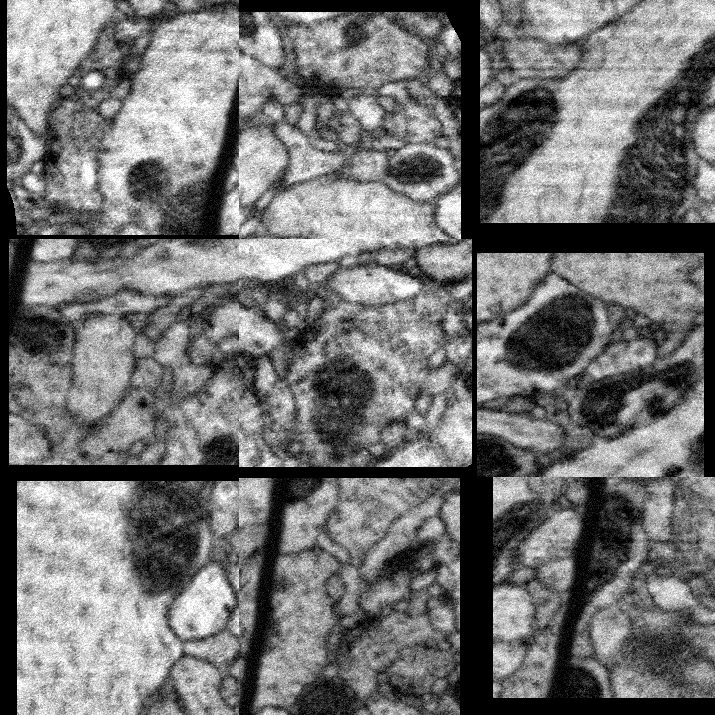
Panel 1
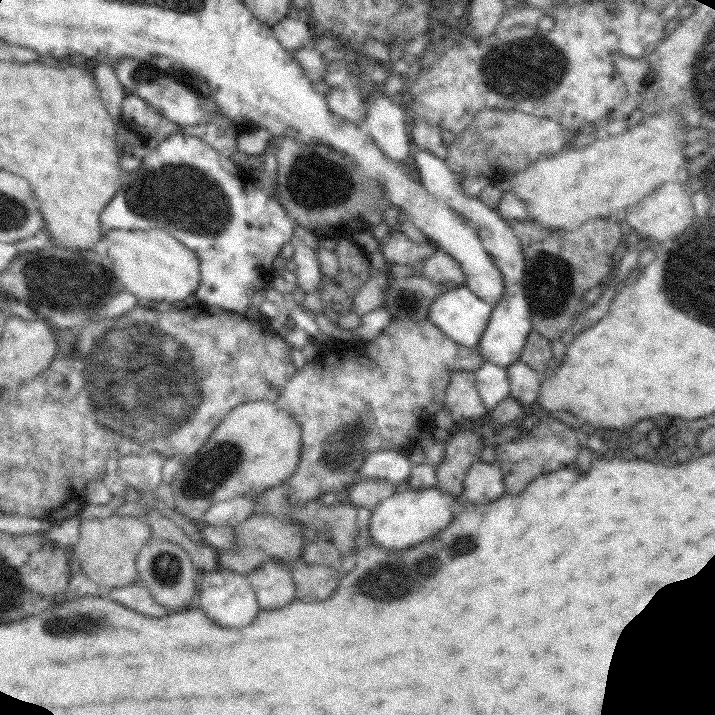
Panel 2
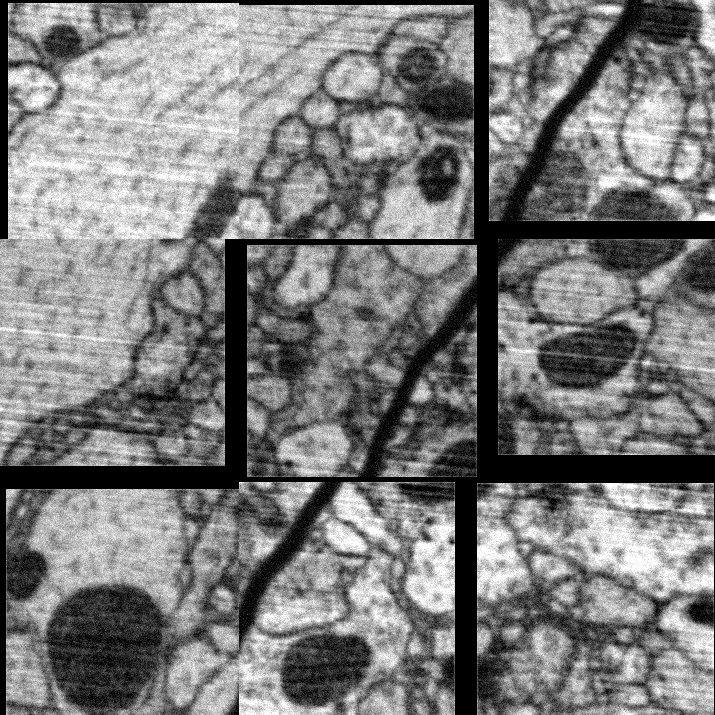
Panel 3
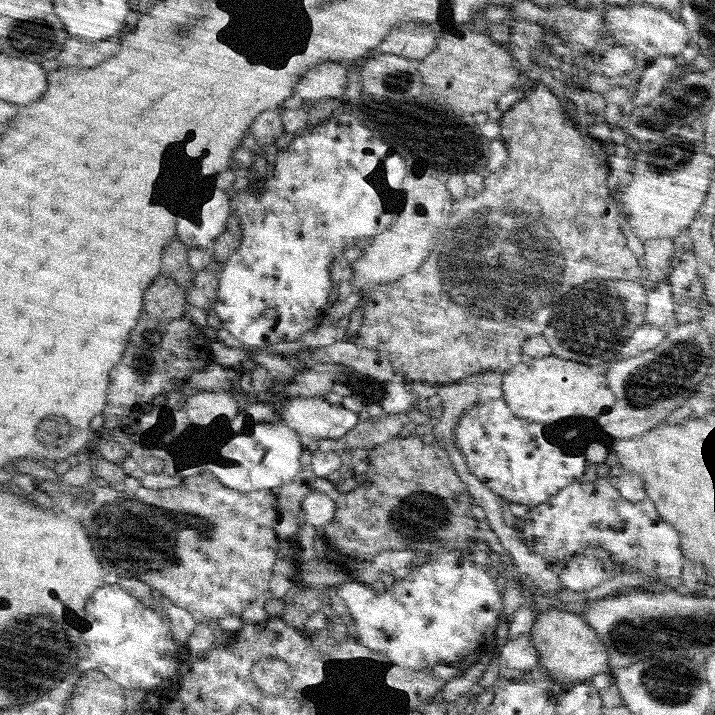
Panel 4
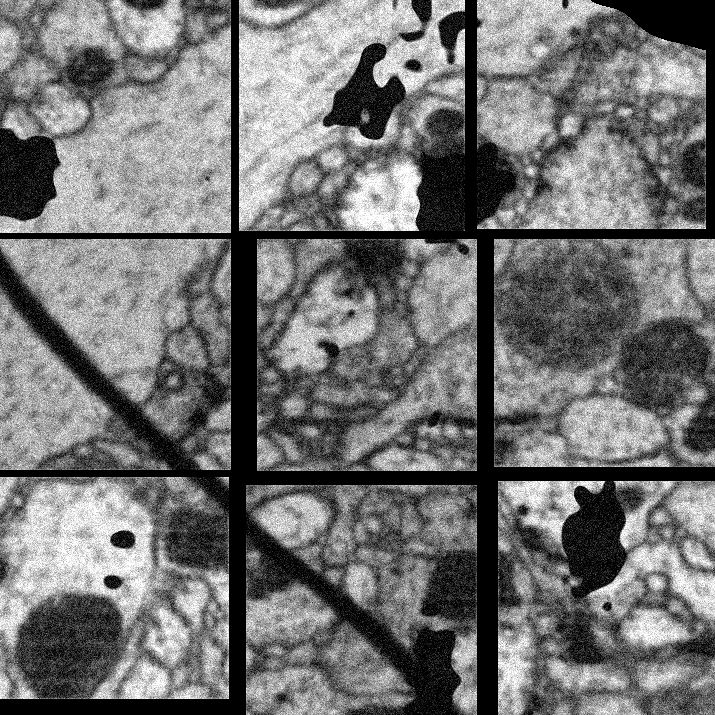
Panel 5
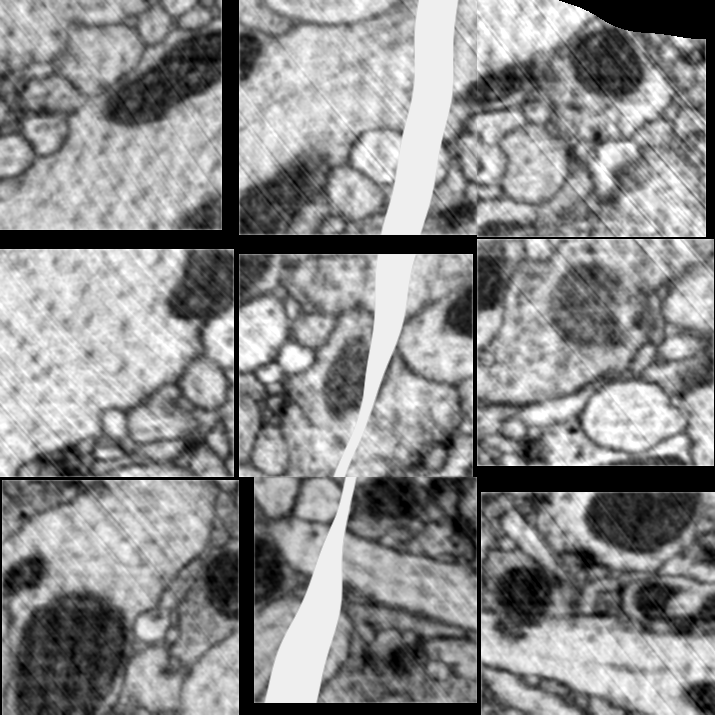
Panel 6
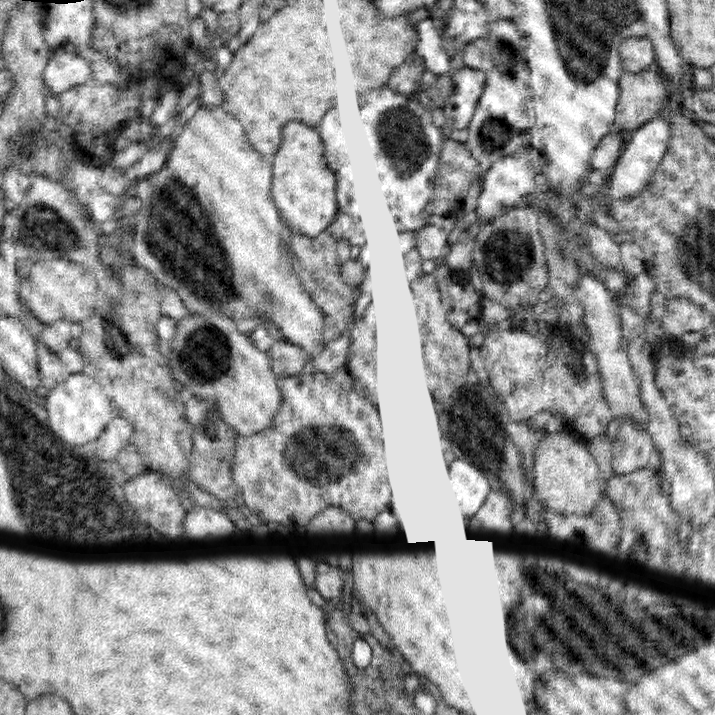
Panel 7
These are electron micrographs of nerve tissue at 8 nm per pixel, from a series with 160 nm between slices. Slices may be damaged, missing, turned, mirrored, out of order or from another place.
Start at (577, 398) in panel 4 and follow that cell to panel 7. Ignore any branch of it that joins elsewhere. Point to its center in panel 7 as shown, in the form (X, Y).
(306, 194)

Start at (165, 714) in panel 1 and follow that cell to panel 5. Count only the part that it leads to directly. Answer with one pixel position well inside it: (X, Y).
(165, 420)

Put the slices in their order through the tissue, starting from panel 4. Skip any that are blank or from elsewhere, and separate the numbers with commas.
4, 5, 3, 2, 6, 1, 7

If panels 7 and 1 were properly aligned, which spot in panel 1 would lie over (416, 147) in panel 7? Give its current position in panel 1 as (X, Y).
(556, 352)

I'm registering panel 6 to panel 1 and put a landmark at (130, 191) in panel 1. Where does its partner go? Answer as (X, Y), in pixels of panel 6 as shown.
(24, 570)

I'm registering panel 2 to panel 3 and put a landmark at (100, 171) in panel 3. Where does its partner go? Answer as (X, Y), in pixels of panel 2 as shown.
(491, 658)

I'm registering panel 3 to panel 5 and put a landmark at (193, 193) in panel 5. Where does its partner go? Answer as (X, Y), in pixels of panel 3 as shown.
(190, 140)

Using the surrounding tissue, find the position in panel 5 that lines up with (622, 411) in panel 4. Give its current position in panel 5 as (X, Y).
(683, 453)

